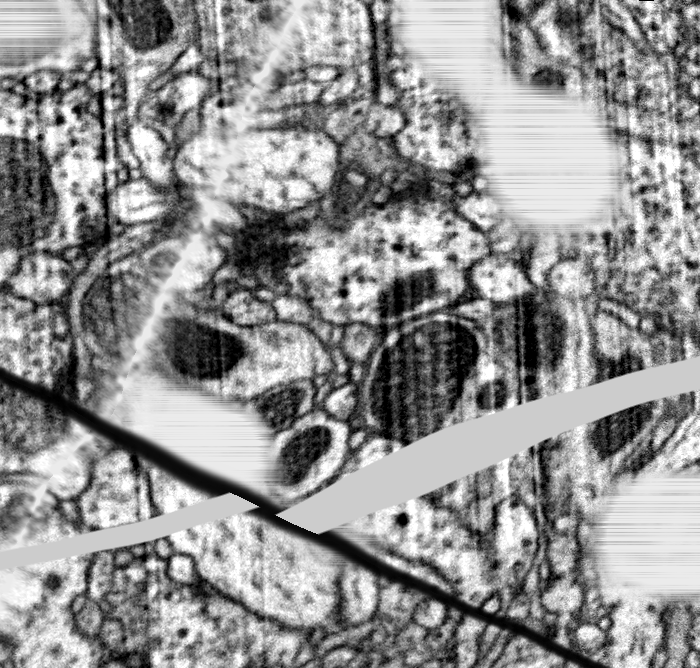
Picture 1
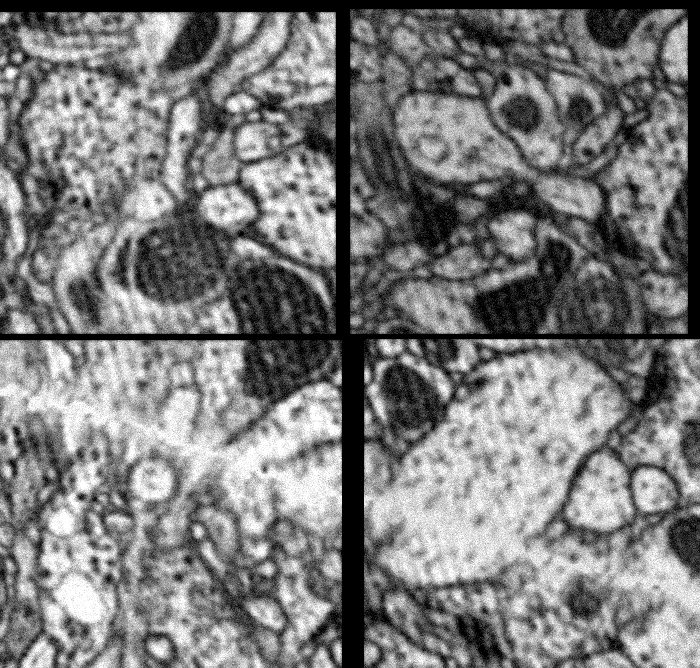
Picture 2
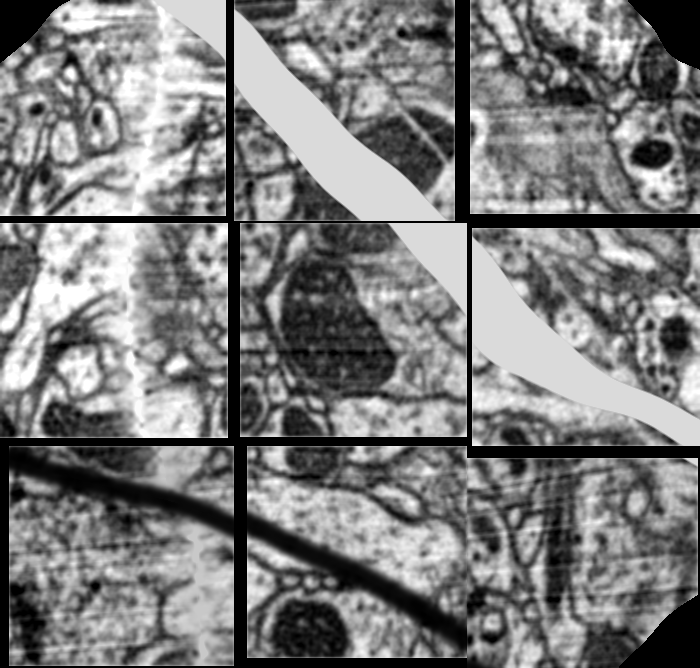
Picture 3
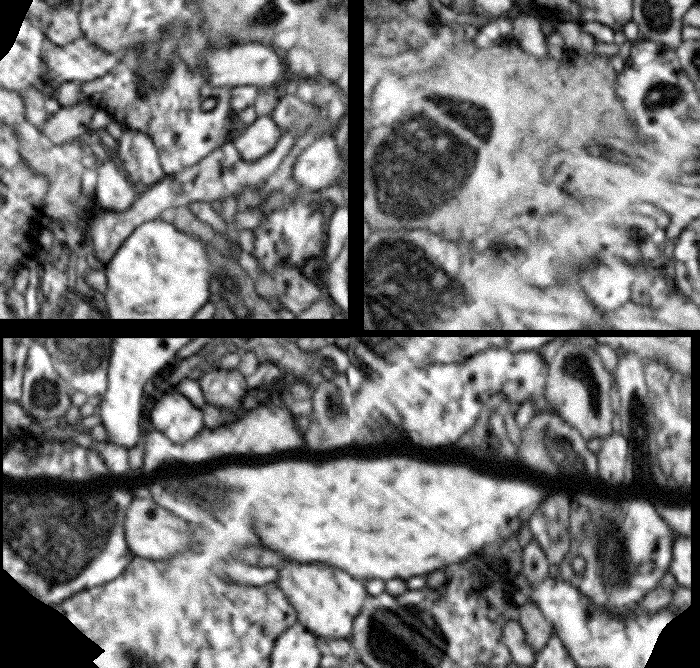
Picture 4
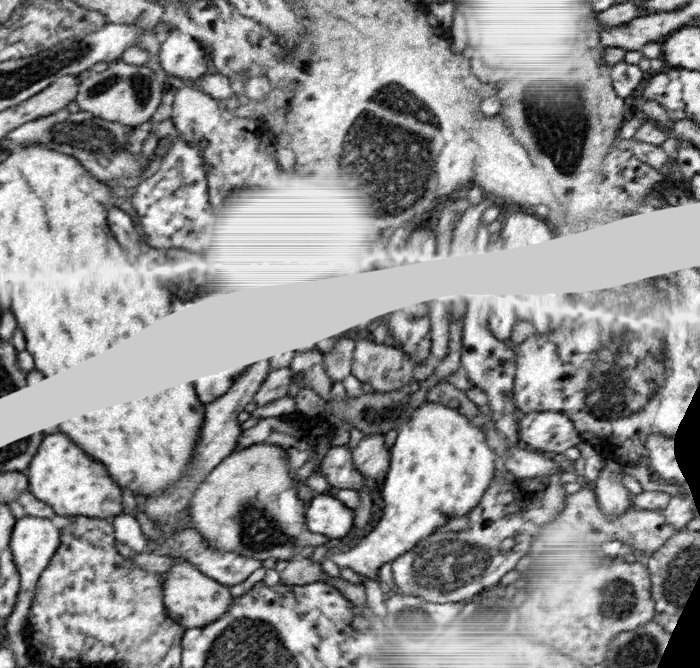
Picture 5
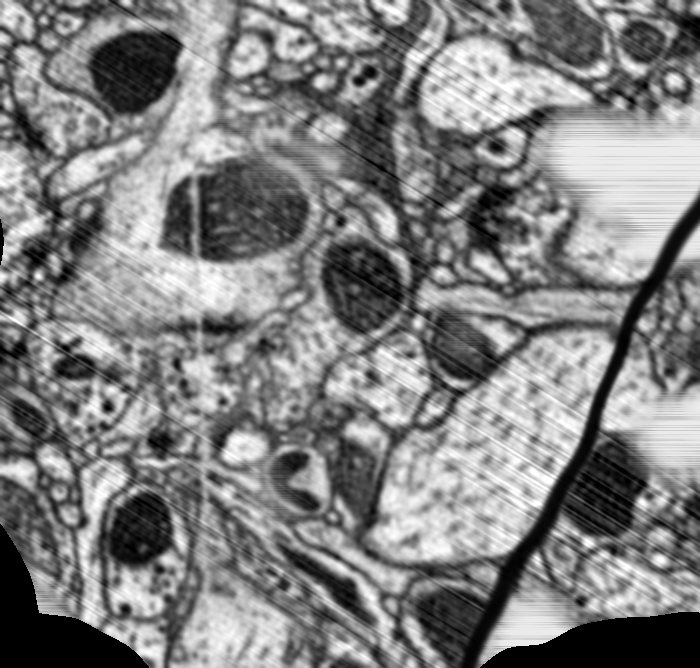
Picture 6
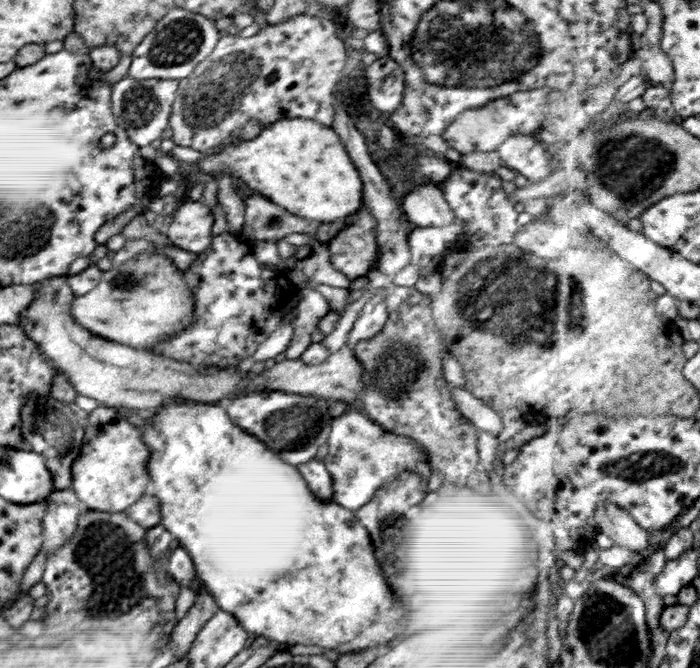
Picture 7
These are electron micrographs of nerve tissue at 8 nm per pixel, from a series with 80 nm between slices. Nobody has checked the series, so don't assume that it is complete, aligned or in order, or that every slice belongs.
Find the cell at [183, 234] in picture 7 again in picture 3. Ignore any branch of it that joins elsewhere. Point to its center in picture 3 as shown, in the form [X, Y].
[77, 366]

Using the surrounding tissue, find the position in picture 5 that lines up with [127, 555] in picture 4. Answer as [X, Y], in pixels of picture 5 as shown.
[192, 639]

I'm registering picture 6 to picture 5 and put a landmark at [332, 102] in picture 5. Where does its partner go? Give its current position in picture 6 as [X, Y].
[209, 287]

